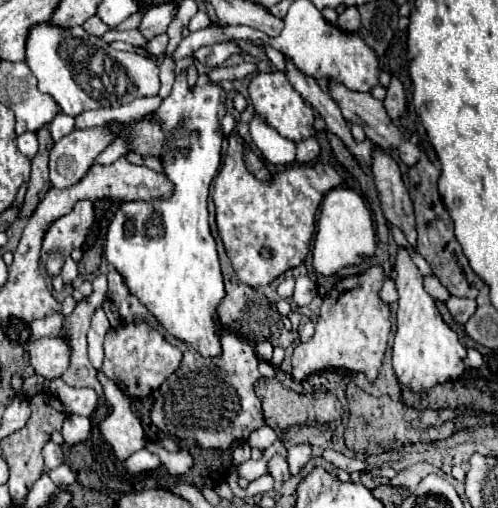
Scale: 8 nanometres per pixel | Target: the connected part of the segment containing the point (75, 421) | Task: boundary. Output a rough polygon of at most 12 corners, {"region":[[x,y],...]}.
{"region":[[68,415],[62,427],[66,445],[82,443],[90,435],[90,419]]}

